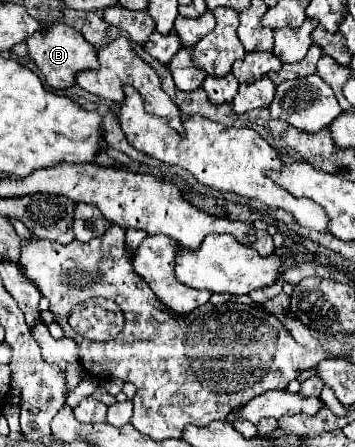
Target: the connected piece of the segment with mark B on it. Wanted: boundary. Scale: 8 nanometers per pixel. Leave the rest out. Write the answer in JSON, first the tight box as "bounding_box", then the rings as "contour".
{"bounding_box":[27,23,99,89],"contour":[[[55,23],[45,33],[35,33],[27,39],[27,49],[29,57],[35,61],[39,71],[43,73],[45,81],[53,89],[69,89],[75,85],[75,75],[81,71],[95,71],[99,69],[97,61],[97,49],[83,39],[81,33],[71,29],[65,23]]]}

